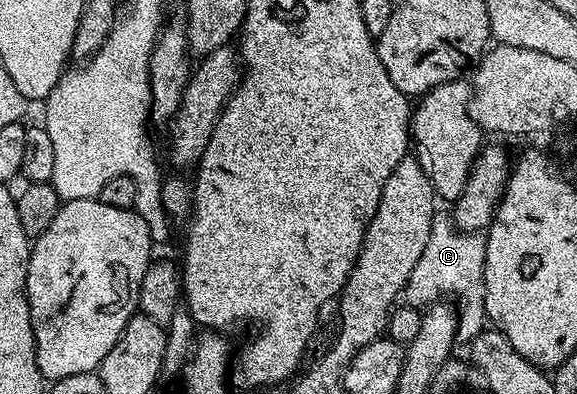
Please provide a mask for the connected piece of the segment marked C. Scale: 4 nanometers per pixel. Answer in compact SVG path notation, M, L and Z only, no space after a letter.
M440 211L433 213L429 241L407 279L402 296L405 303L421 310L451 298L457 311L457 341L468 344L485 331L488 322L484 282L487 237L481 233L462 232L456 228L455 221L447 211Z

